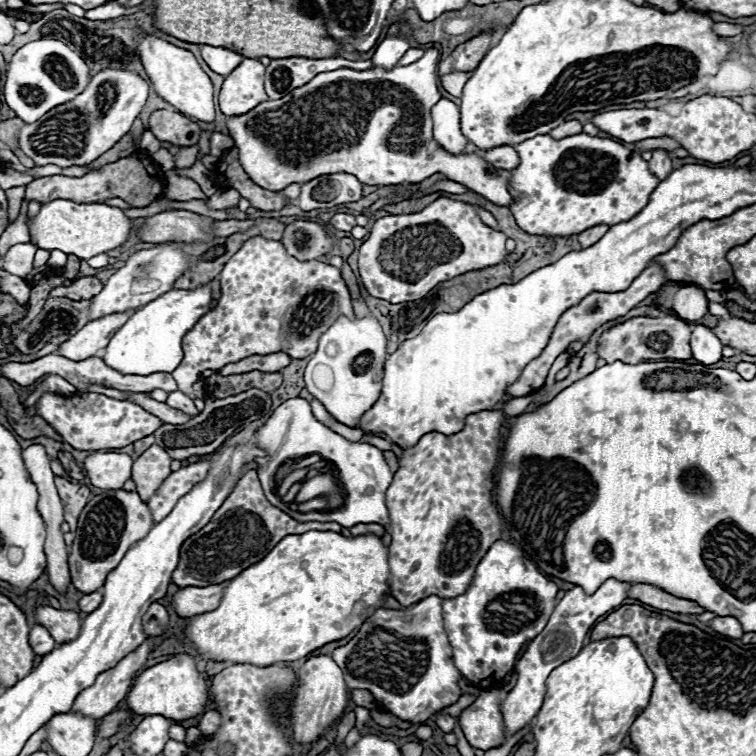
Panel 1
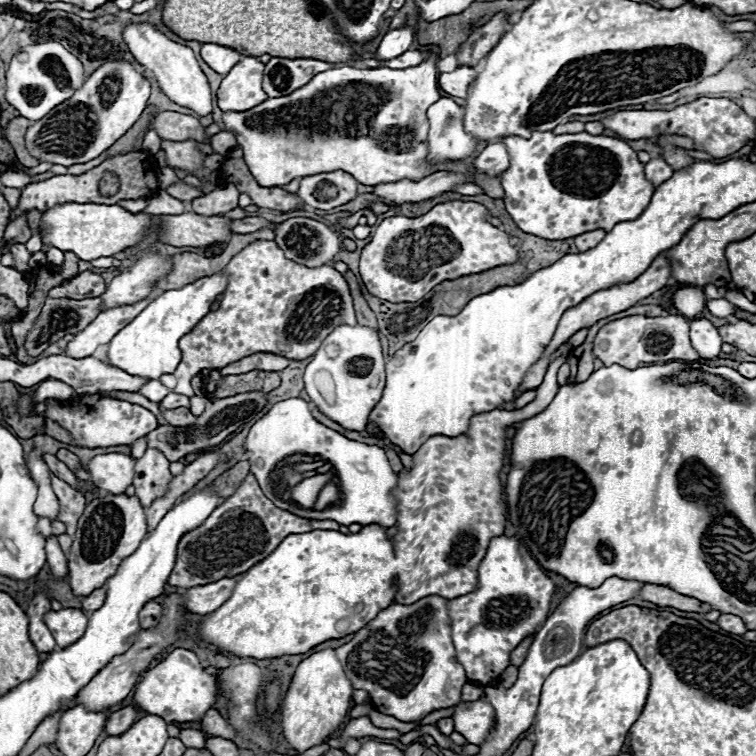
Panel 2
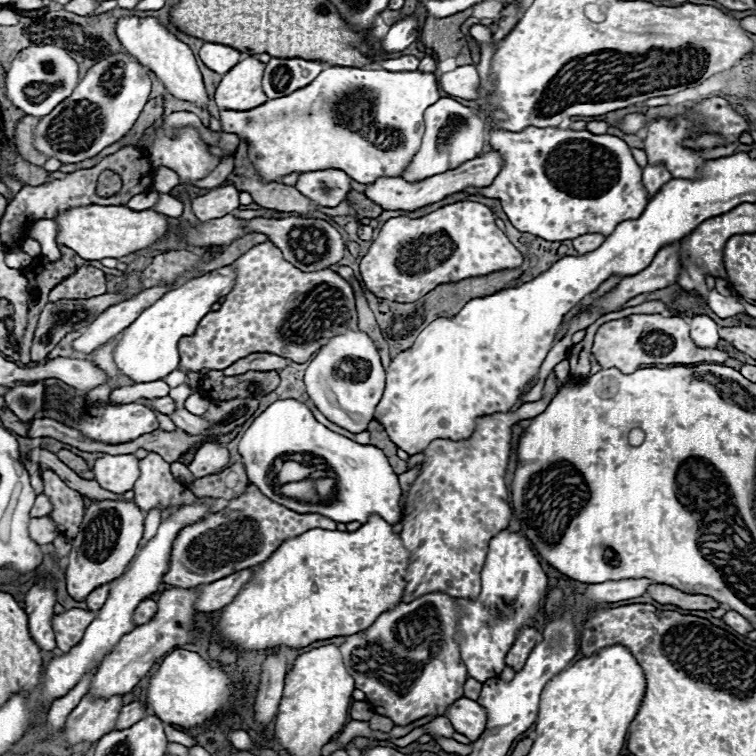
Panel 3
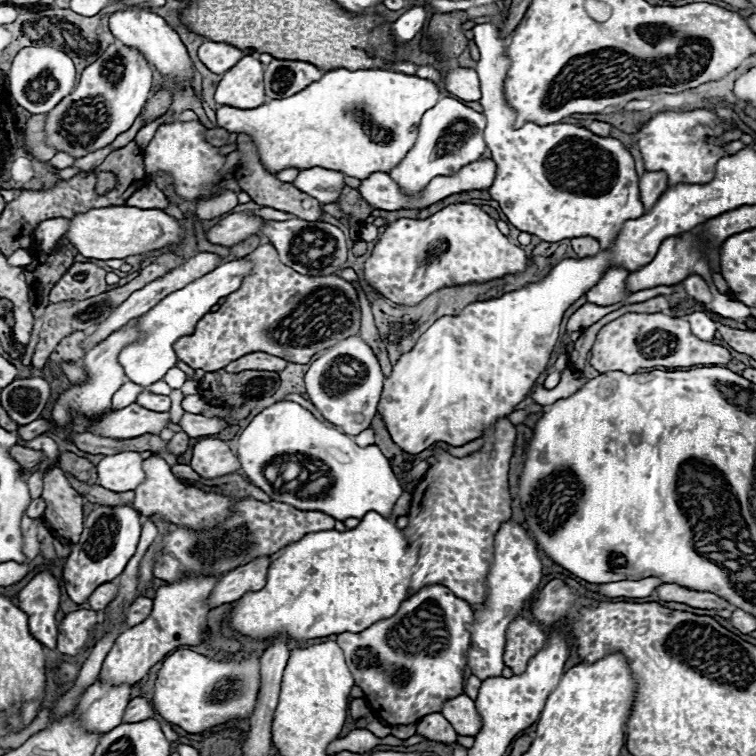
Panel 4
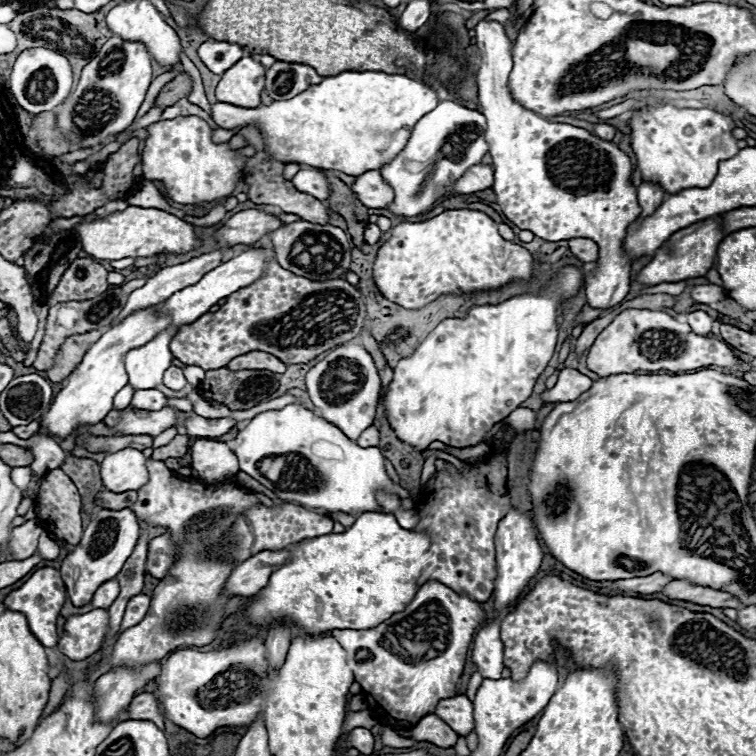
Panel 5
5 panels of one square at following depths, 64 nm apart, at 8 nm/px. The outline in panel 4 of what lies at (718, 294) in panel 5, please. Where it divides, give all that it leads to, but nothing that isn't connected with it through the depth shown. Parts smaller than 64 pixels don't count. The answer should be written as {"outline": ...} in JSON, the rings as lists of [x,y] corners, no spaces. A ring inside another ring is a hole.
{"outline":[[[688,276],[682,284],[684,284],[684,288],[686,288],[688,296],[692,296],[694,300],[704,302],[704,304],[712,302],[712,292],[710,292],[708,284],[706,284],[700,276]]]}

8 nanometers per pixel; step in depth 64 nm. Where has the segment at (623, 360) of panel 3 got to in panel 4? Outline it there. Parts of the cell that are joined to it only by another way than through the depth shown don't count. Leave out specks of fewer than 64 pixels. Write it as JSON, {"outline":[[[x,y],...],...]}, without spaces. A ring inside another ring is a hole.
{"outline":[[[628,312],[600,330],[594,348],[590,350],[590,364],[600,372],[620,370],[634,374],[638,370],[654,368],[692,368],[692,366],[726,366],[732,356],[730,352],[714,342],[704,342],[690,332],[690,324],[682,318],[672,318],[662,312],[656,314],[638,314]]]}

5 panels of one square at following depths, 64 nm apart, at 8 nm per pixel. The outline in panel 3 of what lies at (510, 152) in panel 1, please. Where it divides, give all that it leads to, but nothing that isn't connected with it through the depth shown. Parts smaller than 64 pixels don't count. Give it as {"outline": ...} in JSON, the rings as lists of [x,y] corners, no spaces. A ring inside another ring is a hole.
{"outline":[[[490,150],[474,160],[468,160],[466,164],[450,170],[450,172],[444,172],[444,174],[438,174],[438,176],[430,176],[430,180],[422,180],[418,184],[410,184],[402,178],[386,178],[386,176],[380,176],[376,178],[372,184],[366,186],[364,194],[374,202],[374,204],[380,204],[384,210],[418,210],[422,206],[428,206],[428,204],[434,204],[450,194],[456,194],[456,192],[462,192],[470,186],[474,188],[486,188],[492,184],[494,176],[498,176],[502,168],[502,158],[498,156],[498,152]]]}

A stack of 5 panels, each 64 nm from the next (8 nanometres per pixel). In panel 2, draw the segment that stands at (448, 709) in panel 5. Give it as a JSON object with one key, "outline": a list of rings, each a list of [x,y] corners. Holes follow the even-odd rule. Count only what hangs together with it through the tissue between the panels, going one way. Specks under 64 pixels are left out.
{"outline":[[[460,702],[454,706],[454,728],[470,744],[482,744],[494,726],[494,710],[488,702]]]}

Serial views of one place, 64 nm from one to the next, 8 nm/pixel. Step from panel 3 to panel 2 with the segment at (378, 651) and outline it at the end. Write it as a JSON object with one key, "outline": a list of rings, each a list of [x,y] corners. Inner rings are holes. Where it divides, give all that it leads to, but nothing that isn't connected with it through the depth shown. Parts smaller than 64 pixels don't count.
{"outline":[[[426,596],[410,606],[392,604],[382,610],[370,624],[366,624],[366,628],[358,630],[350,642],[336,648],[336,652],[352,686],[366,690],[378,712],[394,716],[400,722],[416,722],[434,710],[450,708],[460,702],[460,692],[468,678],[464,668],[458,664],[450,632],[448,600],[442,596]]]}

